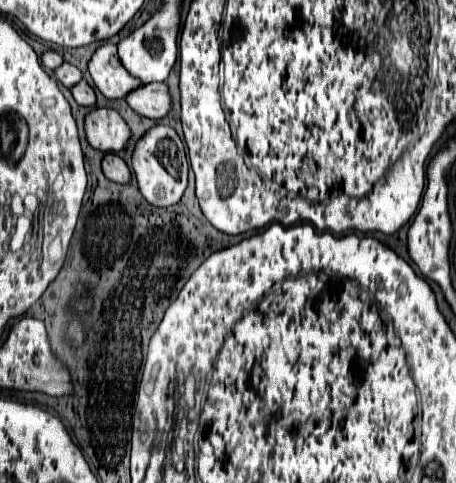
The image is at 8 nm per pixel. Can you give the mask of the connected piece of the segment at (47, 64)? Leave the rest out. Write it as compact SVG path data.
M48 50L48 52L44 52L44 54L42 54L42 64L44 64L44 68L46 68L48 72L56 70L62 62L64 62L64 60L62 60L62 56L60 56L60 54L56 54L56 52L52 52L52 50Z

